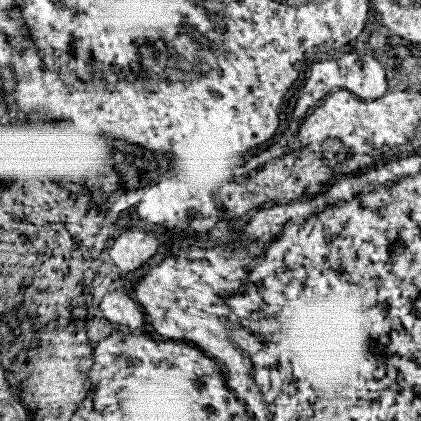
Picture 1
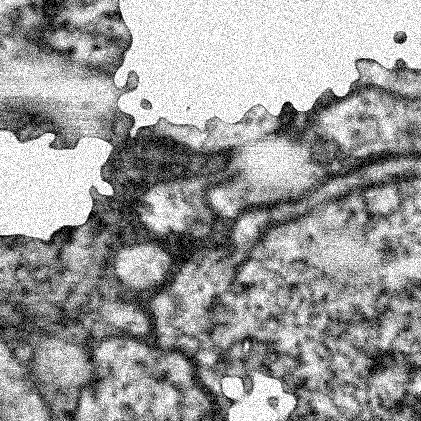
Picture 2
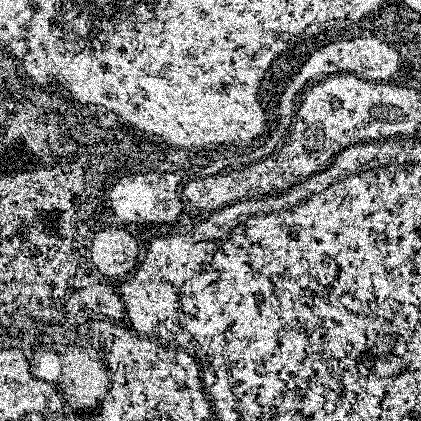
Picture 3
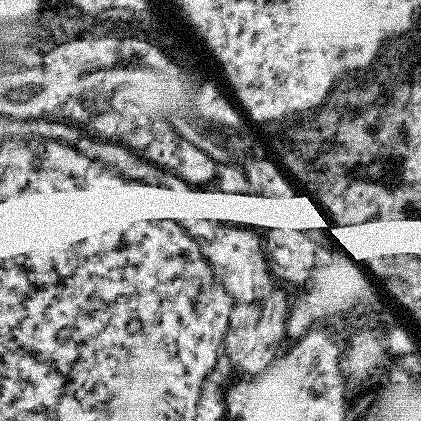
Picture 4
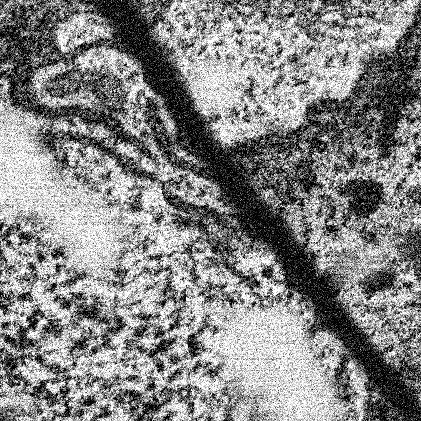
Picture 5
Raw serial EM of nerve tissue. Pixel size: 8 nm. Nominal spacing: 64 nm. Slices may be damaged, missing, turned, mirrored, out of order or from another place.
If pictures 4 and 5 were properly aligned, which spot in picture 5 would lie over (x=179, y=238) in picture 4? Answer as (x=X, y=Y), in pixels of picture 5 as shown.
(x=207, y=246)

